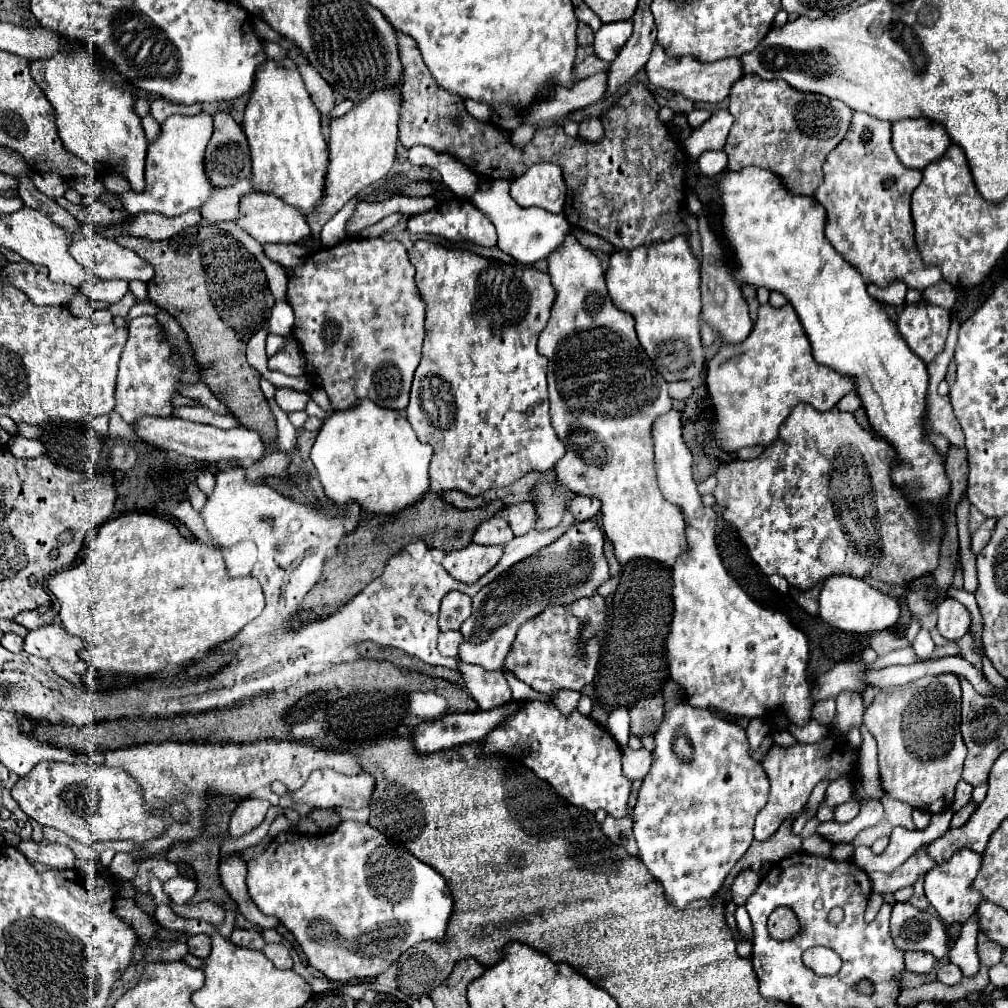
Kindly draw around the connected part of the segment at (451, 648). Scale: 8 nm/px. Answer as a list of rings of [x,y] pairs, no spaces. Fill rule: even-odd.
[[[445,631],[439,635],[439,651],[447,657],[455,657],[461,641],[463,641],[461,631]]]

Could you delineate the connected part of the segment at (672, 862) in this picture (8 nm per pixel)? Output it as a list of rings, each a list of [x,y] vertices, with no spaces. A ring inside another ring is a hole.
[[[677,703],[665,713],[657,733],[651,771],[643,777],[637,803],[633,807],[633,837],[639,845],[639,859],[663,885],[665,899],[677,909],[685,909],[699,899],[711,899],[733,865],[745,855],[753,841],[755,815],[765,807],[769,781],[763,765],[749,753],[749,741],[741,727],[713,715]]]

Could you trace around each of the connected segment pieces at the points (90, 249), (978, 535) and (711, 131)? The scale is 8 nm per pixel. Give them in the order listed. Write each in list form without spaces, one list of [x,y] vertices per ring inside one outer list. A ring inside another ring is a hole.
[[[99,233],[75,239],[69,245],[69,253],[99,279],[141,279],[147,283],[153,277],[153,267],[145,259]]]
[[[987,519],[987,521],[971,535],[971,549],[973,549],[975,555],[989,543],[991,533],[993,533],[993,529],[995,529],[995,521],[997,521],[997,519]]]
[[[717,109],[711,119],[707,119],[699,129],[693,129],[689,139],[683,141],[683,149],[689,159],[699,159],[707,149],[723,149],[729,129],[733,125],[733,115],[727,109]]]

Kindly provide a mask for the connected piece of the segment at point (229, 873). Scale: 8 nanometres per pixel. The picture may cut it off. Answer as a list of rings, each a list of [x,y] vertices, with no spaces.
[[[235,853],[235,857],[227,857],[227,861],[219,861],[219,877],[221,877],[223,887],[235,899],[235,903],[239,905],[241,915],[247,921],[251,921],[259,927],[275,927],[279,923],[279,919],[261,913],[257,909],[257,905],[253,903],[253,899],[247,891],[247,885],[245,885],[247,861],[243,859],[241,853]]]

